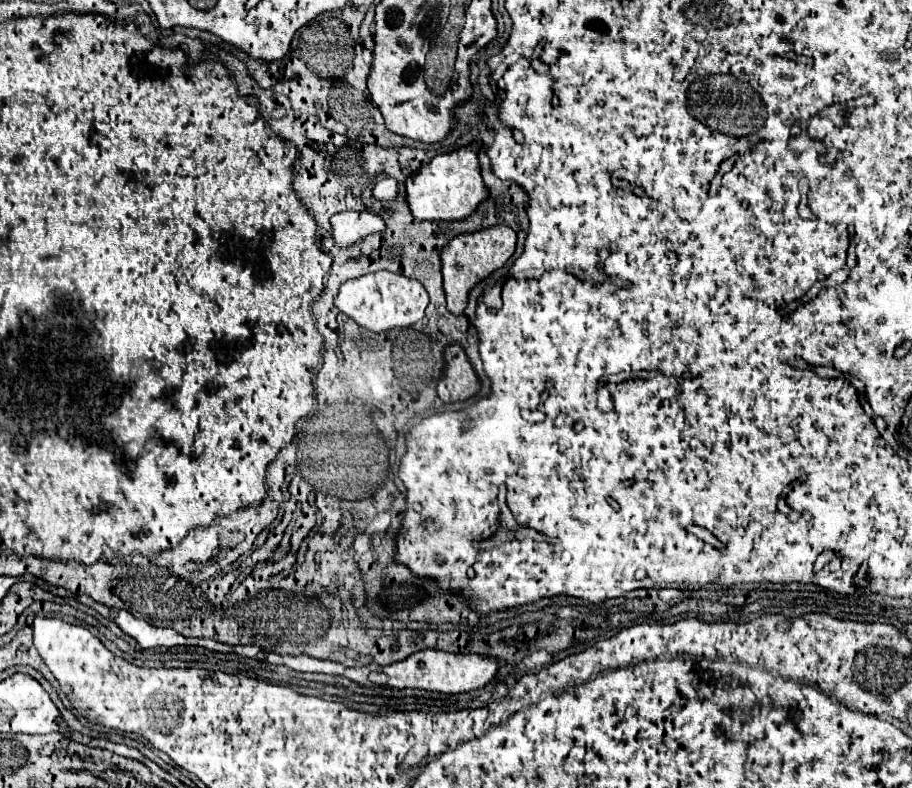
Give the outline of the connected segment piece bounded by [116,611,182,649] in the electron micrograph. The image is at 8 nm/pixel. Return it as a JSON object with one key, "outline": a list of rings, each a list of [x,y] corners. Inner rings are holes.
{"outline":[[[120,611],[116,617],[116,625],[128,633],[130,637],[134,637],[142,649],[150,649],[150,647],[172,647],[172,643],[176,645],[178,639],[182,639],[180,633],[174,633],[172,629],[164,629],[164,627],[152,627],[142,619],[136,619],[134,615],[130,615],[128,611]]]}

